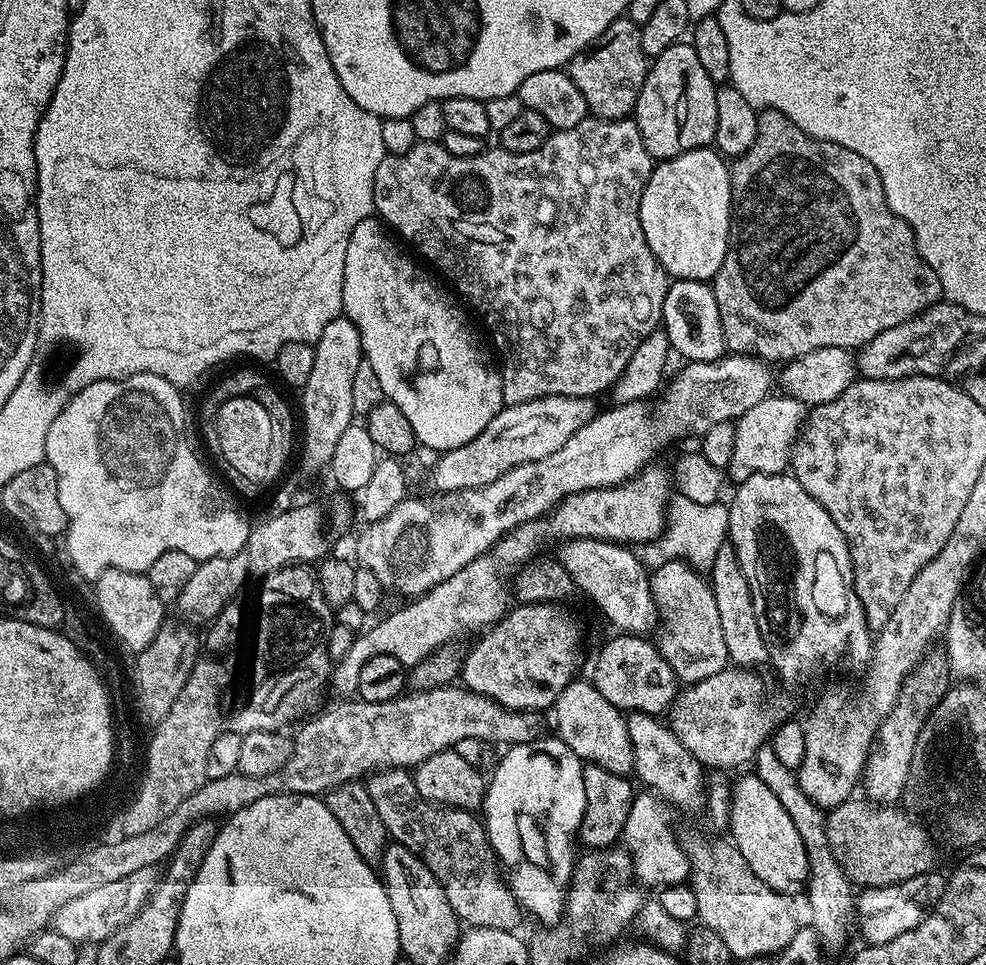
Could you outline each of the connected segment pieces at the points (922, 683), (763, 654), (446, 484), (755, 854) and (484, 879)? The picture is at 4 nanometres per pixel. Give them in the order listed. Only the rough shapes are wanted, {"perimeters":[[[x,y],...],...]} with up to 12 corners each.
{"perimeters":[[[929,650],[880,723],[862,773],[867,799],[892,806],[929,704],[950,687],[948,656]],[[734,544],[710,569],[729,661],[767,663],[751,588]],[[590,396],[507,405],[443,453],[432,480],[485,487],[561,449],[598,413]],[[755,774],[730,788],[726,824],[750,870],[792,898],[806,847]],[[407,768],[367,777],[395,843],[459,919],[519,929],[481,817],[431,804]]]}

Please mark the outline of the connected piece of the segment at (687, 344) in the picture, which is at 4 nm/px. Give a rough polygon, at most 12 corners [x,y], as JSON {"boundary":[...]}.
{"boundary":[[673,279],[662,330],[685,361],[725,355],[711,283]]}

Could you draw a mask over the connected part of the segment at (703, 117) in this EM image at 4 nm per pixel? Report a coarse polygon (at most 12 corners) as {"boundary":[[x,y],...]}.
{"boundary":[[691,43],[651,61],[634,113],[657,161],[713,143],[717,89]]}

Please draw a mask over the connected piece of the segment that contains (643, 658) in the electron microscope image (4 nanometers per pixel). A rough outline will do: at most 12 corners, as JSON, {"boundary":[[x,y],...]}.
{"boundary":[[608,640],[594,683],[621,710],[659,717],[676,675],[659,647]]}

